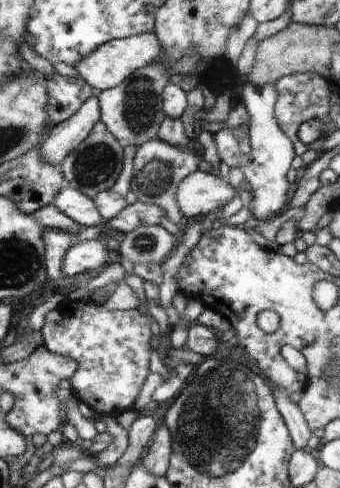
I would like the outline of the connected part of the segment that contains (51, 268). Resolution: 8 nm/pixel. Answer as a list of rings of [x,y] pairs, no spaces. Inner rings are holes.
[[[43,229],[45,243],[45,268],[50,281],[58,281],[63,275],[63,263],[66,252],[81,239],[78,232],[72,233],[57,229]]]

